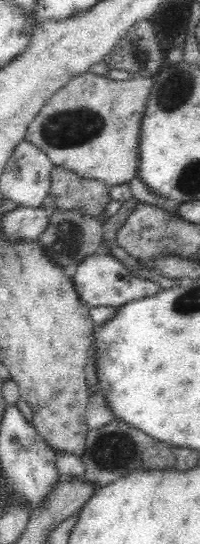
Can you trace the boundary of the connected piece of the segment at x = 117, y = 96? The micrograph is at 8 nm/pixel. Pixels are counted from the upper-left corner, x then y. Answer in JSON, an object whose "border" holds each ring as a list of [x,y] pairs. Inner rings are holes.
{"border":[[[89,71],[74,76],[64,87],[45,101],[42,109],[28,125],[25,140],[47,153],[54,166],[74,171],[80,177],[98,179],[109,186],[129,182],[138,173],[139,138],[143,115],[146,111],[153,78],[140,77],[130,80],[112,80]]]}

